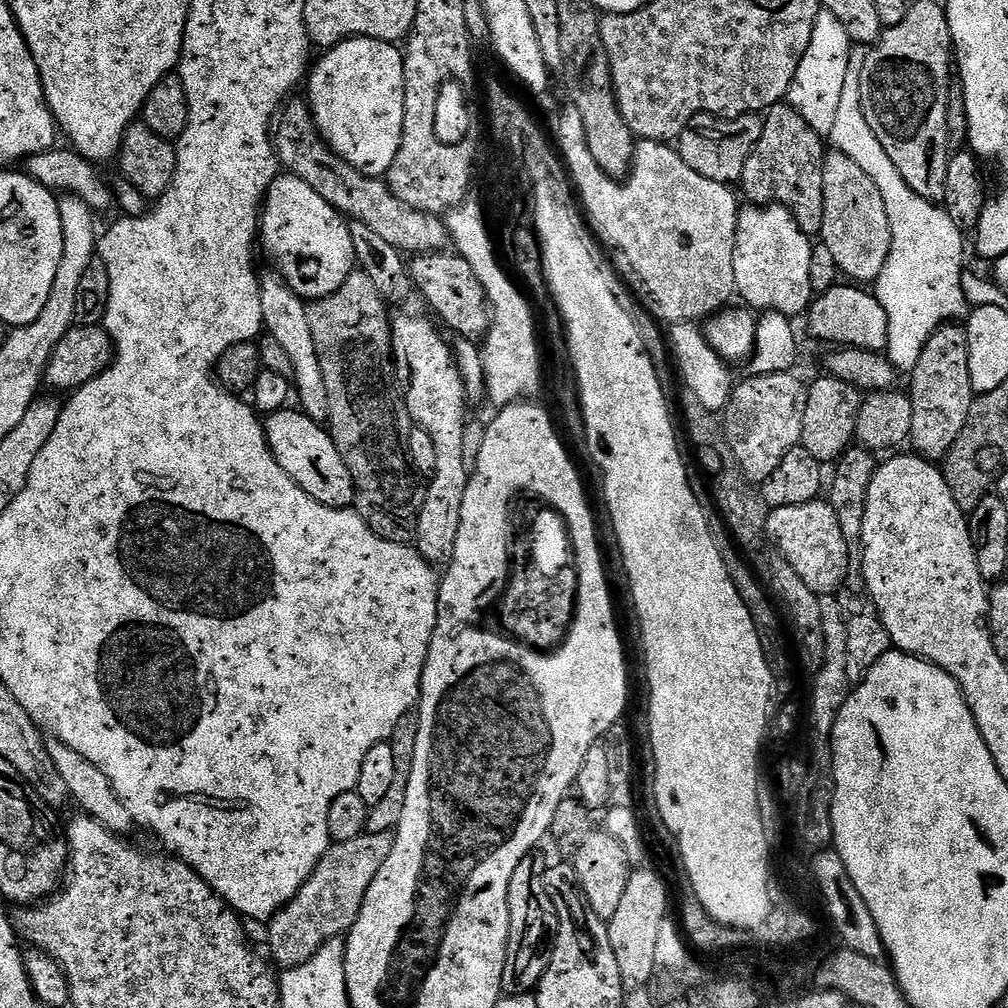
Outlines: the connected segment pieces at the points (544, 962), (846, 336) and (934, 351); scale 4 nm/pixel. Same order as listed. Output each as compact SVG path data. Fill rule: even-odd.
M535 855L522 858L514 878L510 878L508 909L510 910L510 934L506 946L506 966L502 970L502 989L509 996L531 993L539 984L542 974L552 957L552 945L556 942L558 914L544 889L541 865L536 865Z
M837 284L830 291L819 293L806 313L809 332L818 340L833 345L885 351L888 345L889 320L873 293L852 284Z
M949 322L934 330L926 342L926 350L922 350L922 358L918 358L918 366L910 373L912 388L912 435L910 444L915 455L924 457L925 460L933 462L943 461L948 451L954 446L958 434L962 434L962 426L966 426L966 418L970 414L972 405L972 383L970 382L970 354L968 353L968 334L959 323Z

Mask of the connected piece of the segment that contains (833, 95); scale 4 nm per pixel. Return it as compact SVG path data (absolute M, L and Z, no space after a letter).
M820 11L814 22L810 46L806 46L802 62L798 62L798 70L794 74L794 82L788 87L786 100L794 111L806 118L806 126L813 128L821 138L831 137L834 130L834 117L838 114L838 106L842 99L846 70L854 64L852 51L854 45L850 34L846 34L846 26L842 26L842 22L834 18L834 14Z

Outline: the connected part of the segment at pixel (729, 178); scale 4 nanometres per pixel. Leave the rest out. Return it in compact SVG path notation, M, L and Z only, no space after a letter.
M756 114L740 116L737 120L695 116L678 137L680 157L684 159L686 166L690 166L690 170L698 170L702 178L710 178L710 182L719 184L735 185L742 178L746 158L750 158L762 134L763 125L763 119Z

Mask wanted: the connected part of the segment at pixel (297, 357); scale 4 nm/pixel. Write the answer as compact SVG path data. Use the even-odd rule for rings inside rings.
M279 271L263 273L260 276L260 297L262 298L262 318L267 335L281 344L282 350L290 358L294 366L291 379L296 383L296 396L300 399L299 407L310 418L321 422L328 419L328 399L326 398L326 382L322 378L322 369L318 366L318 350L314 350L313 335L307 321L308 304L293 291L287 280Z

